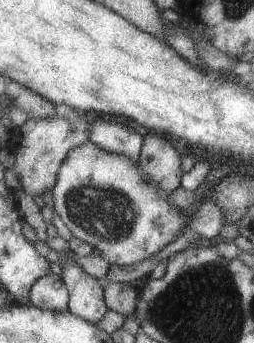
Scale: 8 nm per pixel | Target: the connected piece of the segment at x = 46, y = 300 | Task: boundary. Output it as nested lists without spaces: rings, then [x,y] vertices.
[[[50,274],[33,287],[33,302],[43,310],[61,312],[69,309],[69,291],[61,276]]]

